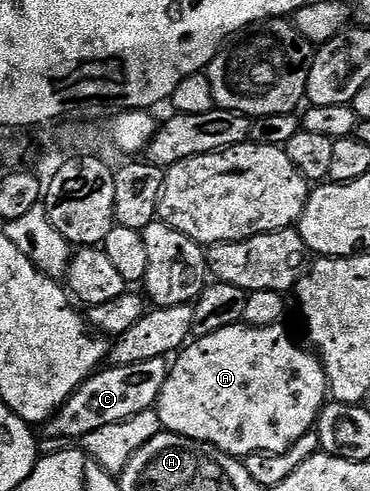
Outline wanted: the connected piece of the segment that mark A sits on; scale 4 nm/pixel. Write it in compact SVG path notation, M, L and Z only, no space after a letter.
M242 322L186 343L176 353L169 377L163 382L163 390L155 405L162 429L210 444L220 452L238 458L256 452L282 452L299 442L303 434L314 431L321 410L327 403L329 380L325 377L325 367L320 359L308 347L300 348L284 326L280 322L254 328Z

